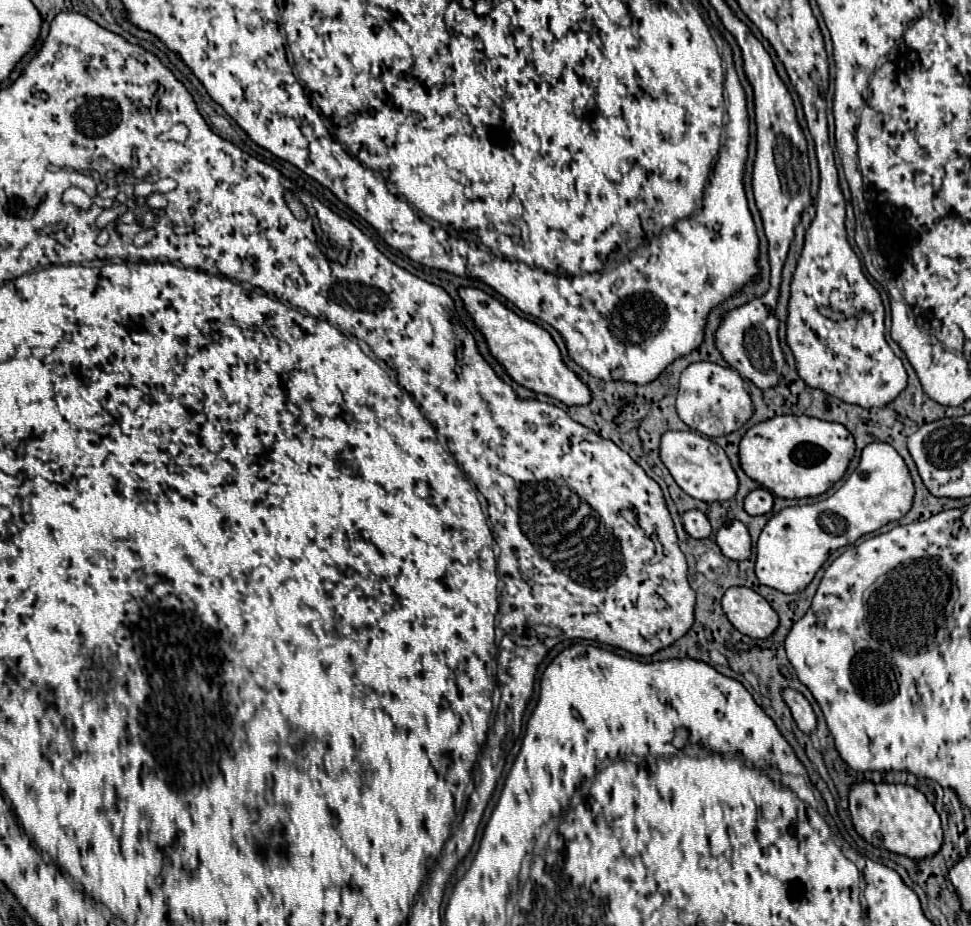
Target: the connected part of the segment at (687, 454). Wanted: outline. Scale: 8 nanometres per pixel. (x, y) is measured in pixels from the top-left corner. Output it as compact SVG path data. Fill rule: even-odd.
M691 430L687 432L667 432L661 438L661 460L669 468L675 482L693 498L703 502L731 500L737 494L739 480L737 474L719 444L699 436Z

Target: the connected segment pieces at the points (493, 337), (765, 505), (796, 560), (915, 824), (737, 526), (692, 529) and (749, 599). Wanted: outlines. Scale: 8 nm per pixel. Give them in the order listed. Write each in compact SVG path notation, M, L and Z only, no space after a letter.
M459 288L459 296L463 298L465 308L475 320L477 328L485 336L491 348L491 354L507 368L509 376L517 384L533 392L551 396L567 406L583 406L591 402L589 386L563 362L559 346L555 344L553 336L543 326L517 316L503 302L499 302L497 298L493 298L491 294L479 288Z
M757 488L745 498L745 510L751 516L767 514L773 508L773 494L767 488Z
M875 442L869 444L863 454L857 470L847 478L847 482L829 498L815 502L815 504L805 504L805 506L791 506L783 508L779 514L775 514L763 528L759 542L757 542L757 562L755 562L755 574L761 584L775 588L779 592L801 592L807 588L807 584L813 580L817 570L823 566L823 562L841 546L853 544L857 538L871 534L885 526L887 522L903 518L913 504L913 480L909 474L909 468L905 460L897 454L897 450L885 442Z
M861 782L853 784L849 790L849 812L851 820L855 824L855 830L873 846L885 848L895 854L905 854L907 858L931 858L939 852L943 844L943 828L941 820L935 812L935 808L927 802L927 798L913 786L907 784L873 784L873 782Z
M739 520L725 524L717 532L717 544L721 552L731 560L745 560L751 554L751 538L747 526Z
M689 510L683 514L683 526L693 538L707 538L711 534L711 524L701 510Z
M729 588L723 596L723 610L729 622L745 636L769 638L777 626L779 616L771 604L751 588Z

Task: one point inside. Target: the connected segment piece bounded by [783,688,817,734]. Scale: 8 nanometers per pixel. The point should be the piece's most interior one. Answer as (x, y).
(803, 714)

